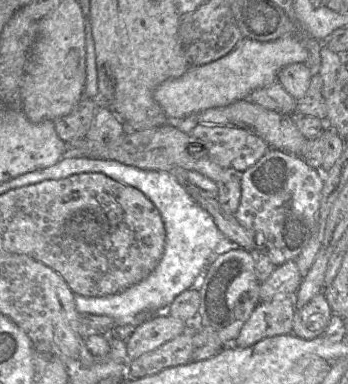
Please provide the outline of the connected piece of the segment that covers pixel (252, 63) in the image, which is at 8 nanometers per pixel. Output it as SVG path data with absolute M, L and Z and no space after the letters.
M286 36L269 42L243 37L224 57L201 66L191 66L182 76L161 83L154 91L154 99L169 120L181 120L209 108L248 99L255 89L276 82L283 67L306 62L307 51L297 37Z

